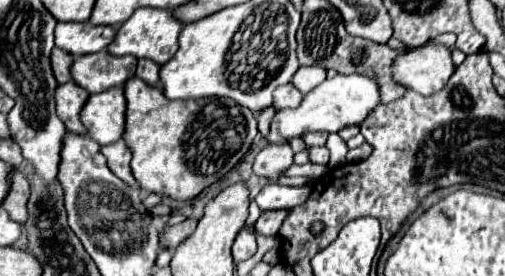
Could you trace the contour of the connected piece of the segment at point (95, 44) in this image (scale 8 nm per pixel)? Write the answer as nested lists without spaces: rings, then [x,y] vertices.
[[[58,22],[54,34],[56,46],[77,57],[104,50],[112,42],[116,26],[94,26],[90,22]]]

